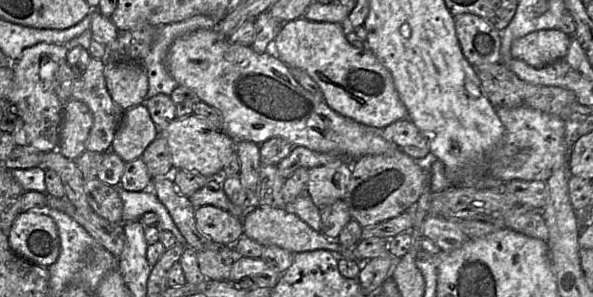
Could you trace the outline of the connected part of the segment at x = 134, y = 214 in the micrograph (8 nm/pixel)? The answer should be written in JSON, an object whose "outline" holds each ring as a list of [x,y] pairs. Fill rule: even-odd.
{"outline":[[[120,184],[113,187],[116,188],[123,202],[122,224],[139,220],[146,212],[154,212],[158,216],[158,229],[172,232],[177,242],[186,245],[184,237],[175,225],[167,208],[153,191],[150,189],[138,192],[127,191]]]}

